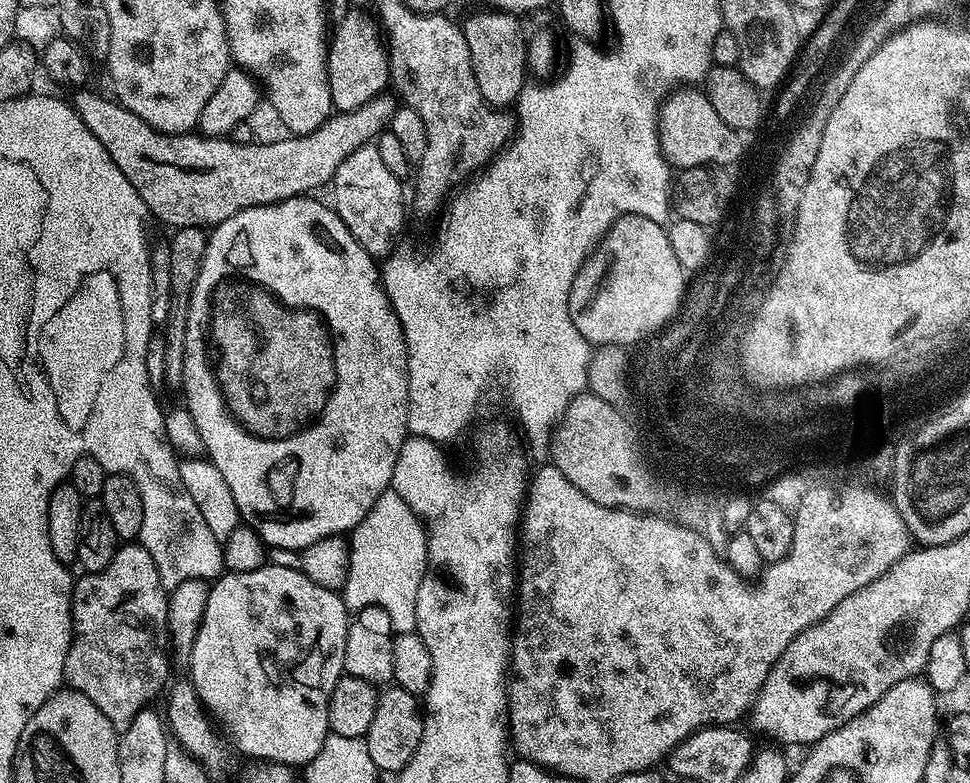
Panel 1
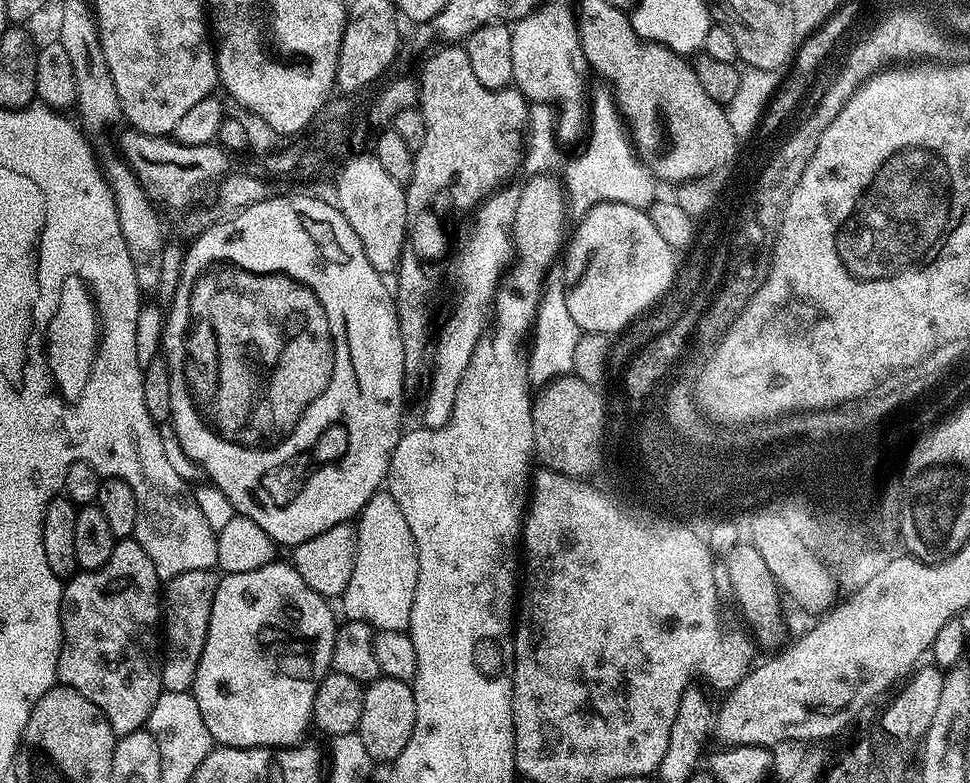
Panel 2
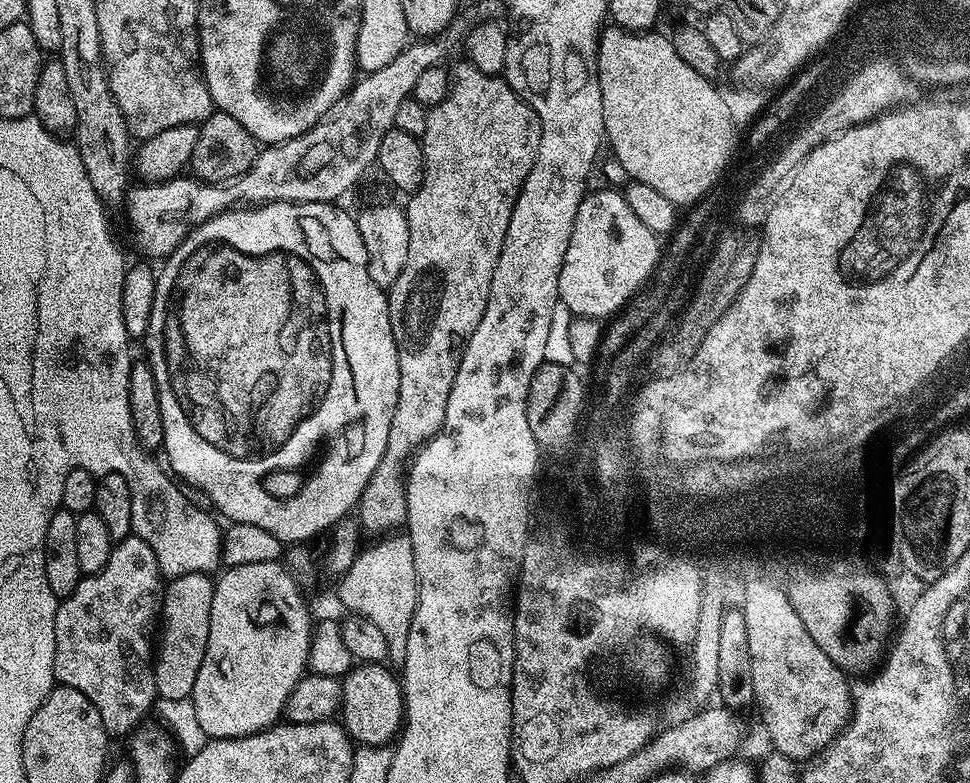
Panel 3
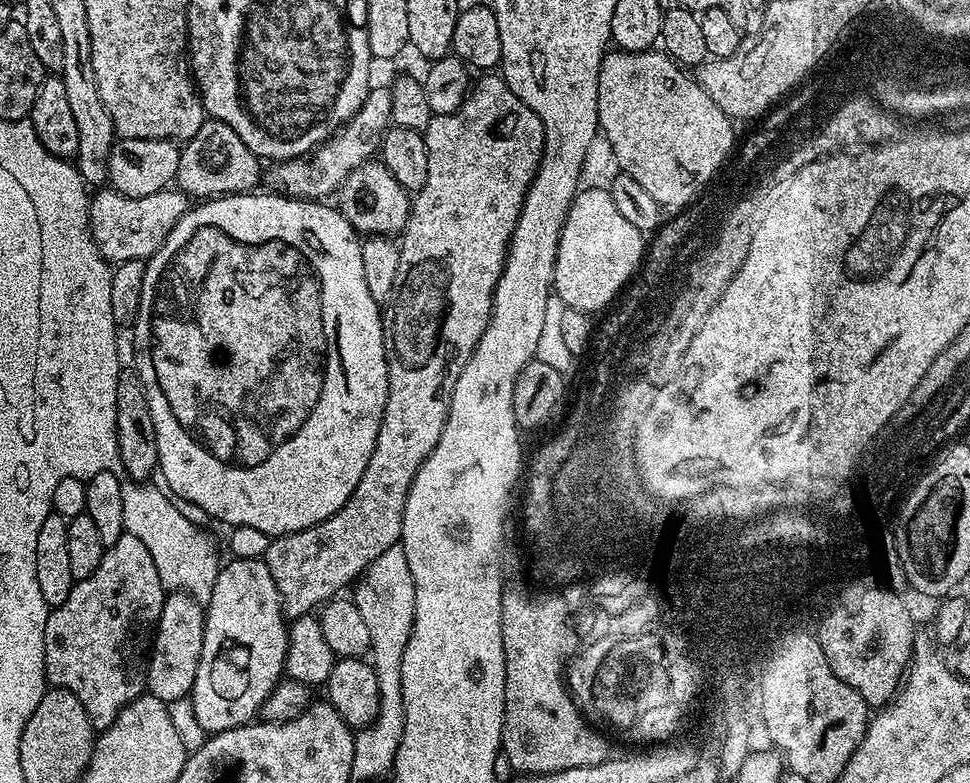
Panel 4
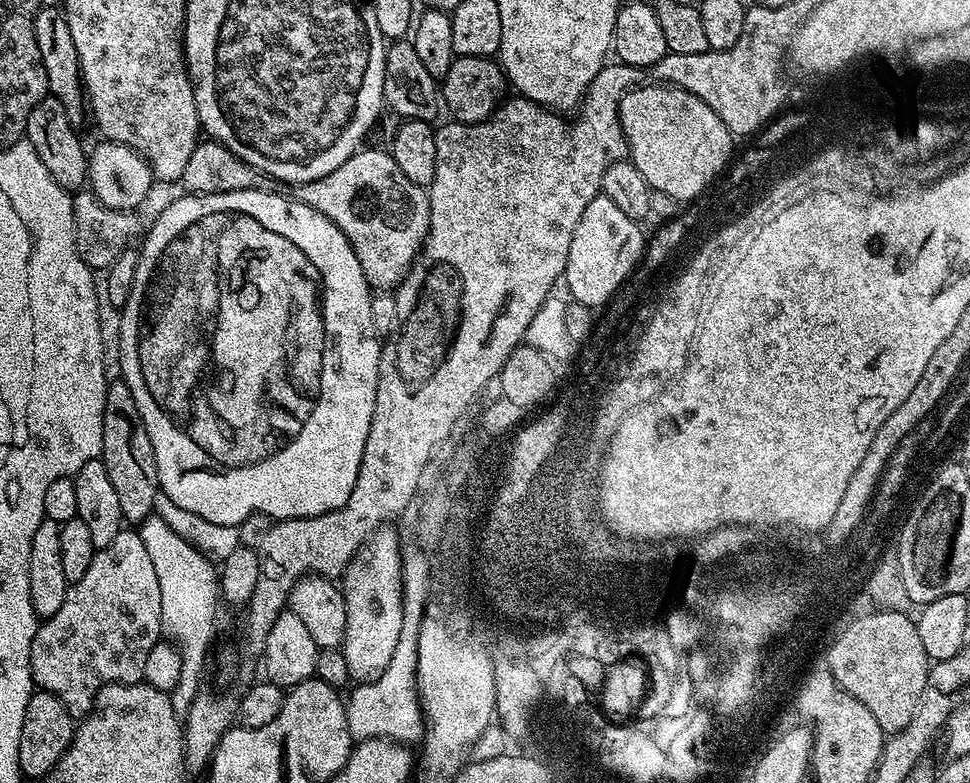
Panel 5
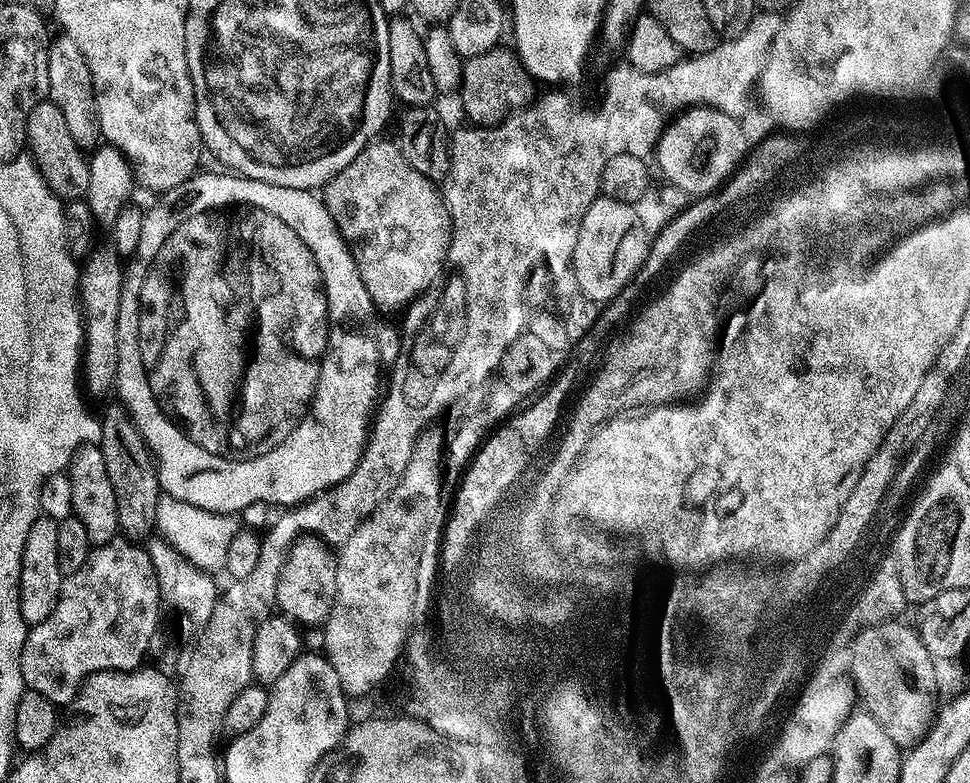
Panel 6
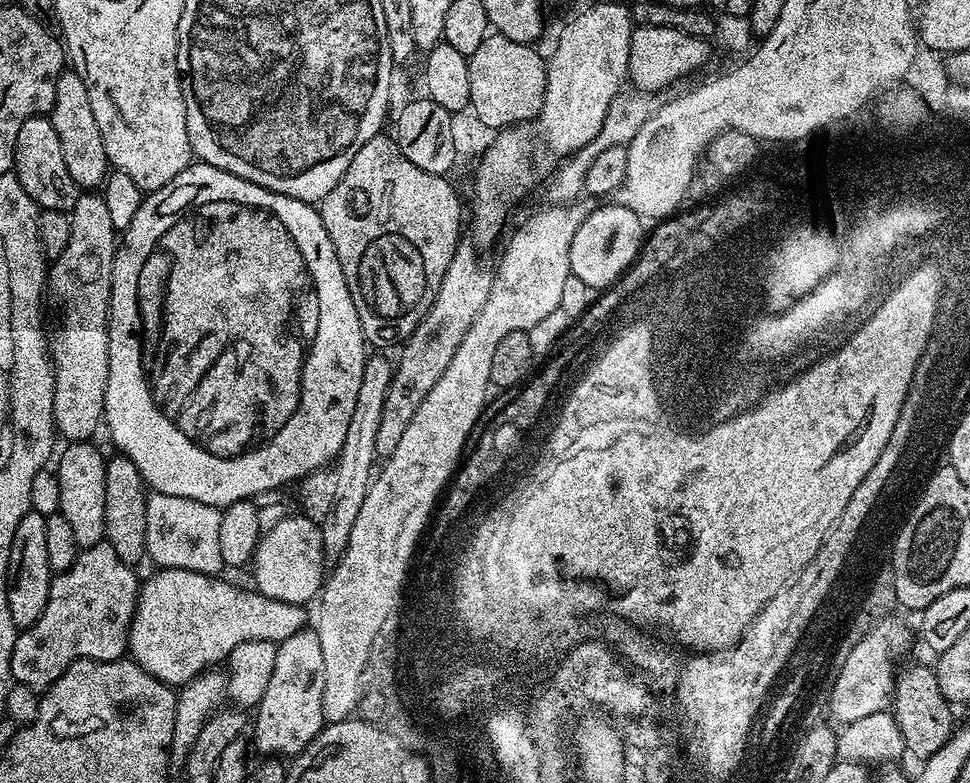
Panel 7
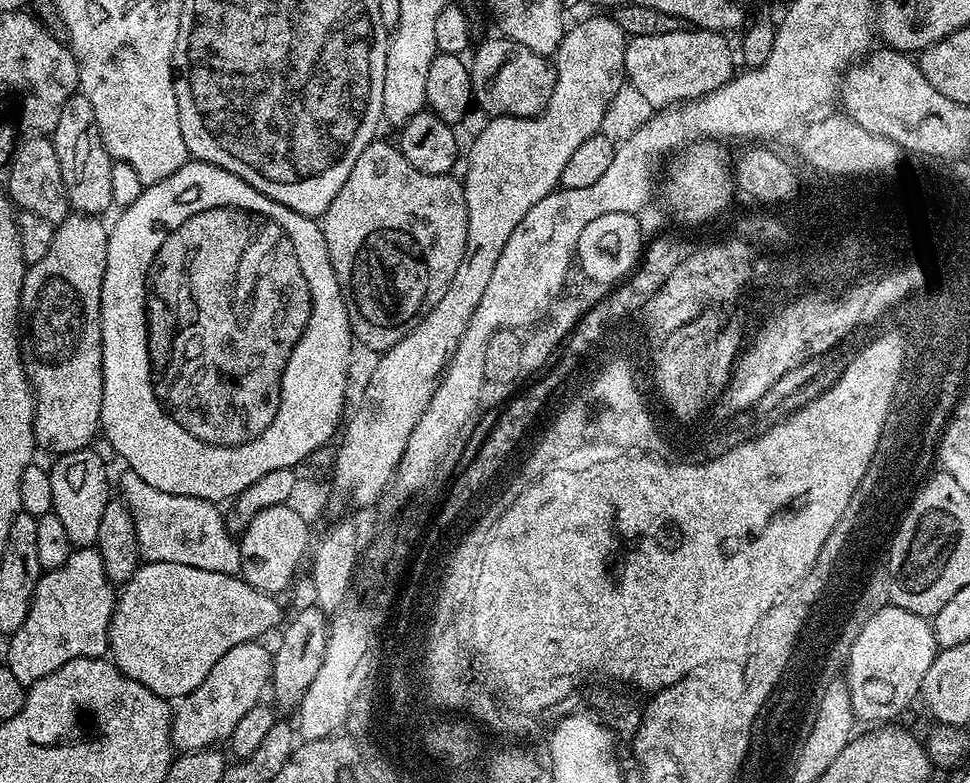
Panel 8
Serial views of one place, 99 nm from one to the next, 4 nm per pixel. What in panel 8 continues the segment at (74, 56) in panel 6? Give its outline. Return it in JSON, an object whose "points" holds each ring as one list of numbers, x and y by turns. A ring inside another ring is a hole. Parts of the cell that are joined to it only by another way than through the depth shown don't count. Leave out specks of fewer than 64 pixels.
{"points":[[83,94,72,96,66,106,62,106,58,126,51,132,50,139,58,154,58,166,62,166,62,182,66,186,69,209,86,216,100,216,107,208,111,209,110,170,114,161,102,142,102,134,94,118,94,106,90,106]]}

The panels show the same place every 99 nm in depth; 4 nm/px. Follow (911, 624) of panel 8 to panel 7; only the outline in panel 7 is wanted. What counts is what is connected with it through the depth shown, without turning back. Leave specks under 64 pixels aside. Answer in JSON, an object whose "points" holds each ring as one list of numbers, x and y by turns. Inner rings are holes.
{"points":[[891,616,878,620,862,641,852,648,851,657,844,662,833,691,833,705,829,713,838,723,845,724,889,709,895,691,894,660,904,655,910,646,910,632,897,618]]}

